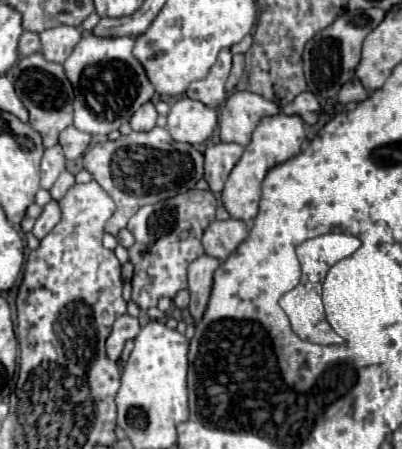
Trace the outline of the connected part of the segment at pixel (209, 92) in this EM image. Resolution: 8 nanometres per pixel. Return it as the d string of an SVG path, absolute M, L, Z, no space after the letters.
M221 50L215 66L207 74L207 78L199 82L191 82L187 88L187 96L193 100L199 100L207 104L209 108L219 108L227 94L225 94L225 82L231 70L231 50Z

